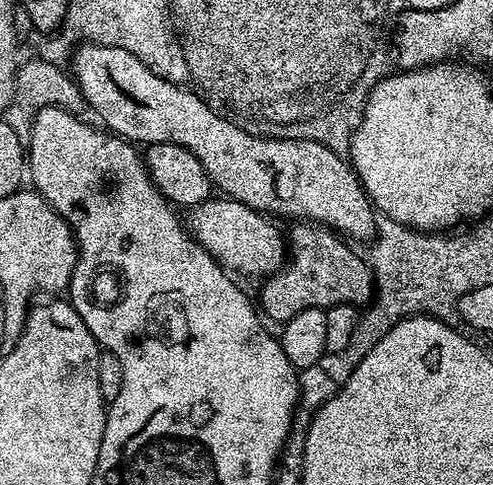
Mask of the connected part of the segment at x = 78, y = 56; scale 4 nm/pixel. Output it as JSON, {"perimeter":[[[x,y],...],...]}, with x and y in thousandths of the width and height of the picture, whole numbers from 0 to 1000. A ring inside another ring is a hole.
{"perimeter":[[[164,89],[158,95],[144,118],[146,157],[176,212],[205,239],[205,252],[219,272],[294,303],[345,295],[371,301],[404,328],[404,336],[412,336],[426,375],[438,388],[442,381],[448,388],[442,392],[454,404],[525,439],[552,443],[556,449],[594,447],[592,452],[613,456],[639,456],[682,476],[694,491],[714,493],[718,499],[746,499],[763,491],[769,478],[767,441],[748,404],[740,400],[724,355],[686,309],[667,307],[645,291],[505,274],[434,225],[410,194],[314,155],[280,118],[266,113],[266,105],[249,105],[249,97],[187,89]]]}

